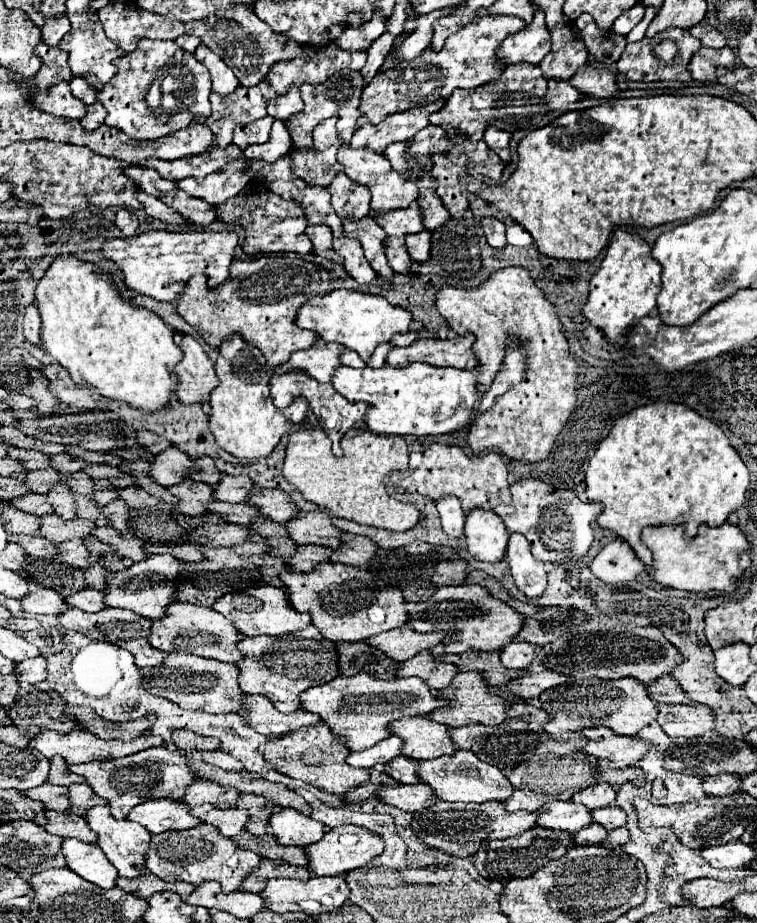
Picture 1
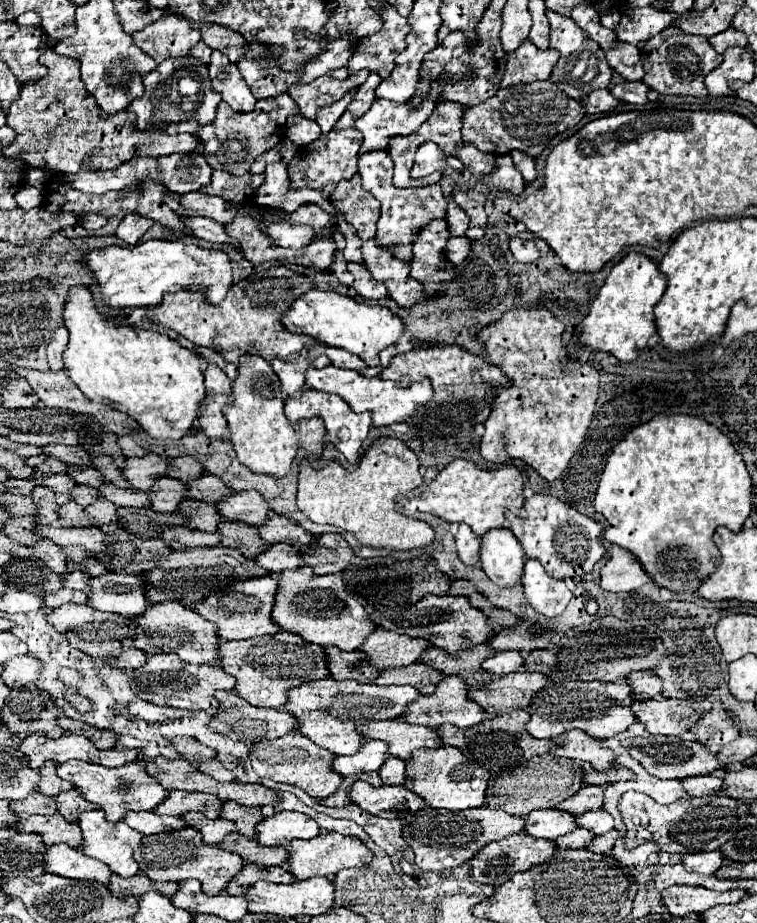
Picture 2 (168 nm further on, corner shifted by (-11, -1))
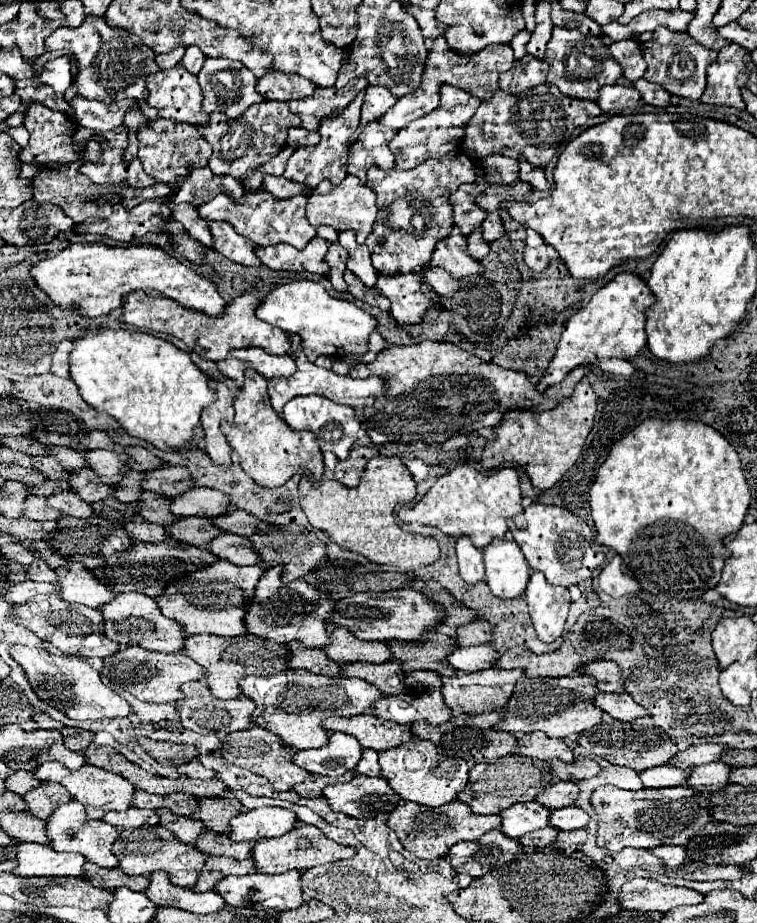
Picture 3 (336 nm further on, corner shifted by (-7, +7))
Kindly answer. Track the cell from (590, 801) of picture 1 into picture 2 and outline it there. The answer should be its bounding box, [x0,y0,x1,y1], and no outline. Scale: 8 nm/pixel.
[556,785,604,815]

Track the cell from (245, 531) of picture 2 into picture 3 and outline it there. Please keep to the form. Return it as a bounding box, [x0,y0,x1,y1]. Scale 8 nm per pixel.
[168,517,224,549]

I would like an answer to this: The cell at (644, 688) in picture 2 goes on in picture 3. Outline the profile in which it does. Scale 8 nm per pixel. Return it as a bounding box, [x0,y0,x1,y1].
[588,661,624,693]

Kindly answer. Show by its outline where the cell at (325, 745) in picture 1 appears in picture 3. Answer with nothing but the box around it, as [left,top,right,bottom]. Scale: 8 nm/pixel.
[222,727,312,791]

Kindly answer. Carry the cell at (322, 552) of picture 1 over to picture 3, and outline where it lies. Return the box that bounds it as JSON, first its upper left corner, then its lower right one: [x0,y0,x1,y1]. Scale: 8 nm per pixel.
[208,533,258,565]

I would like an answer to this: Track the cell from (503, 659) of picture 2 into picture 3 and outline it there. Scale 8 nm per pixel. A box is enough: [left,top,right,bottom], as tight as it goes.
[448,645,500,673]

